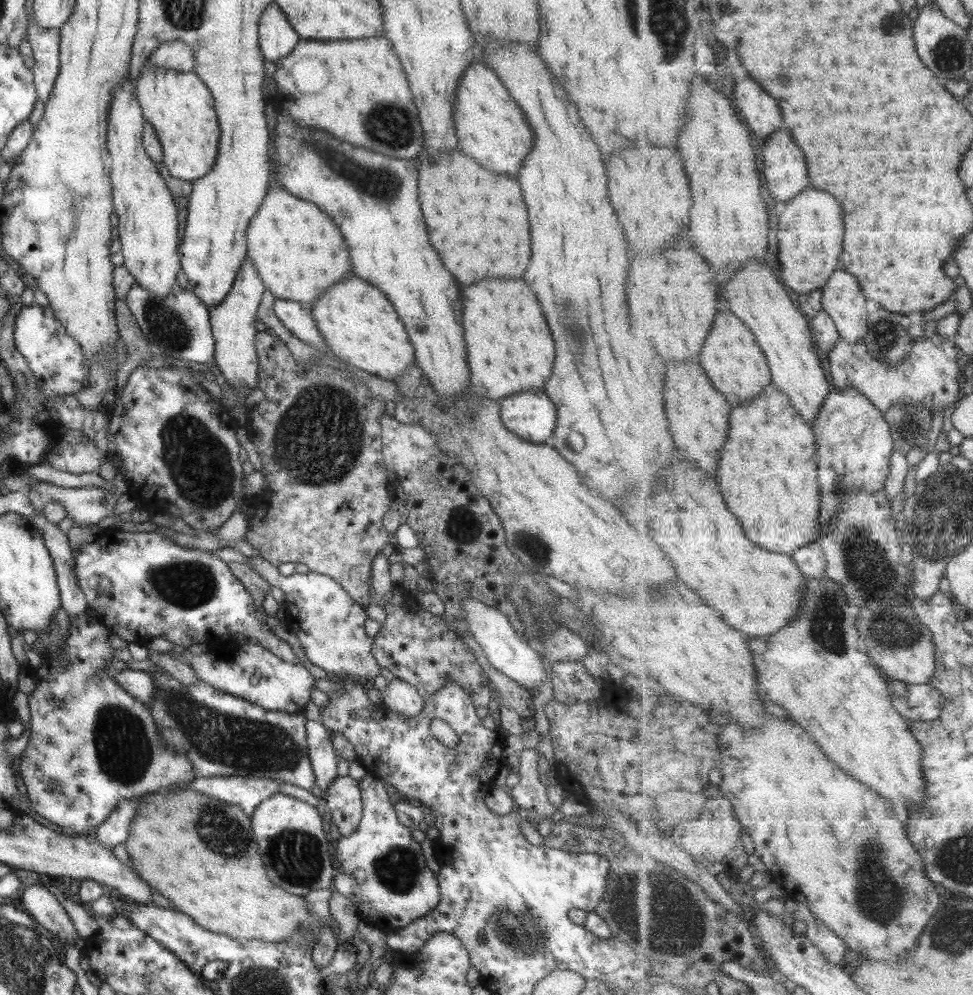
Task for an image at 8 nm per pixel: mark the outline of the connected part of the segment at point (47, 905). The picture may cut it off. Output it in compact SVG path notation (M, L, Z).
M37 884L25 886L20 899L27 914L50 932L57 942L62 946L74 946L77 932L67 912L47 889Z

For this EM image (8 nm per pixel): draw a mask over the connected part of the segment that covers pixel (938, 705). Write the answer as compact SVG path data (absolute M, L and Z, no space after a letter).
M891 680L893 706L911 721L935 720L941 716L946 697L932 684L909 684Z

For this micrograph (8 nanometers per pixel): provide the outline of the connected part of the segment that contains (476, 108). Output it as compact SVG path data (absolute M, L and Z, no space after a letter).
M475 60L463 70L454 93L452 121L457 148L487 170L509 176L518 174L521 161L533 146L533 133L498 76Z

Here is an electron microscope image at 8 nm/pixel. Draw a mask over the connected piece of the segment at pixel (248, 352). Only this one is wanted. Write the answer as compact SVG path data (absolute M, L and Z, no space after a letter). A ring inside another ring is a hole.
M245 258L239 265L227 294L208 311L214 340L213 362L238 395L245 396L257 382L257 354L254 346L256 310L265 291L253 265Z

